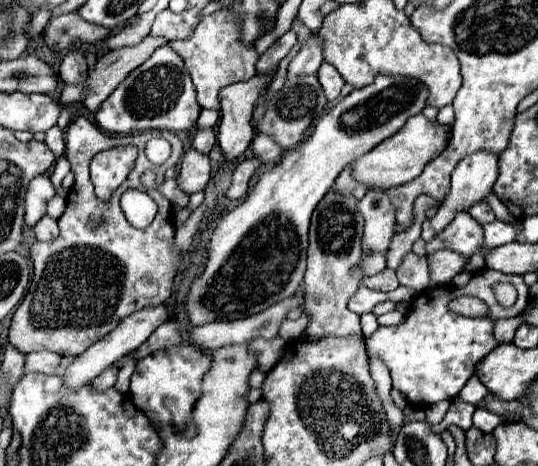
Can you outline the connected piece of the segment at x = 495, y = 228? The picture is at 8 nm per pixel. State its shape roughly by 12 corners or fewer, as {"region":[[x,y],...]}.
{"region":[[499,220],[483,226],[483,248],[515,242],[517,228]]}

